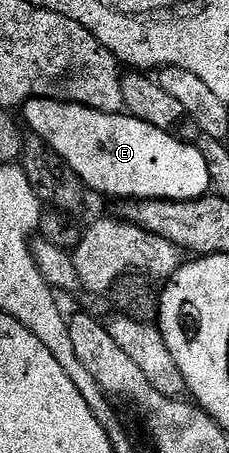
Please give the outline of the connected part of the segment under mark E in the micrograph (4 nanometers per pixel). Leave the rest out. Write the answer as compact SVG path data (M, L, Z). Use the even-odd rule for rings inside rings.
M30 99L21 108L21 118L26 118L25 126L31 127L34 130L33 134L41 139L46 144L47 148L65 166L69 167L91 192L99 191L102 195L111 195L114 201L124 199L175 199L176 201L184 201L185 199L200 199L203 198L211 190L210 187L210 163L202 156L202 151L198 147L193 147L190 143L185 143L182 139L177 139L174 133L171 133L167 128L157 127L156 125L148 125L148 121L140 121L136 116L129 113L115 113L112 111L97 111L91 107L85 107L79 103L65 103L59 99Z

